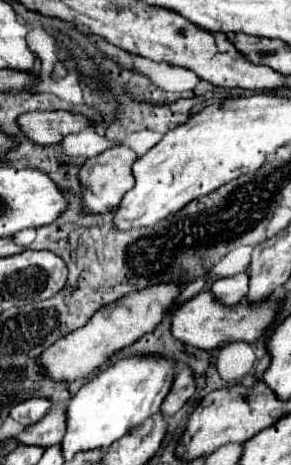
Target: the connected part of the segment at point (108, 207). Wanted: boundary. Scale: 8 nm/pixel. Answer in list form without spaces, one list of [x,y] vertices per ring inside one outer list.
[[[117,144],[113,148],[107,148],[99,156],[85,160],[83,168],[79,170],[79,184],[83,188],[83,196],[81,196],[83,214],[103,214],[117,208],[123,194],[133,186],[133,178],[131,178],[133,162],[135,162],[135,152],[125,144]]]

